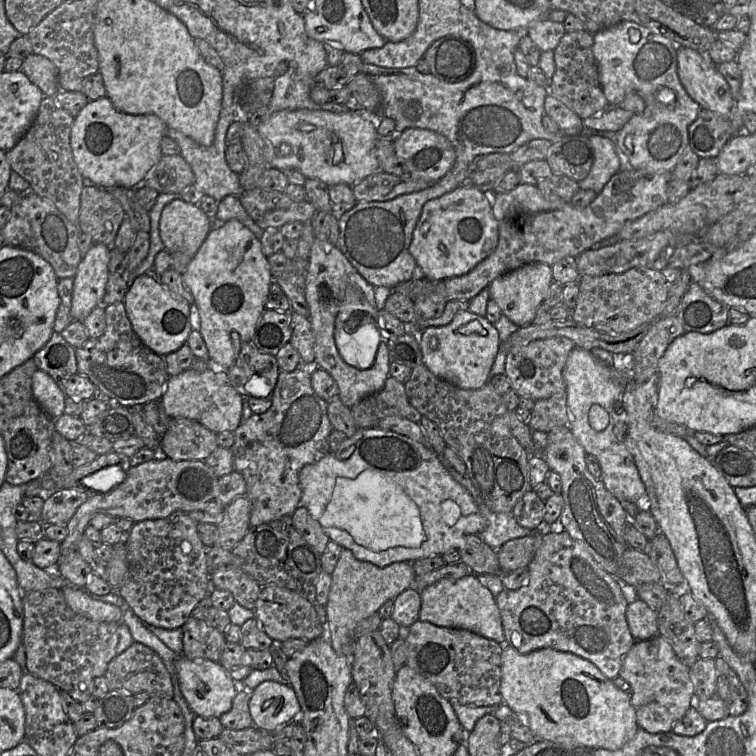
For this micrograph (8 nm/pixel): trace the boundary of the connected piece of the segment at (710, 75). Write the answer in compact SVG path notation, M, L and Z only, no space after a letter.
M689 48L677 51L678 76L690 97L702 109L729 118L735 106L729 84L705 55Z

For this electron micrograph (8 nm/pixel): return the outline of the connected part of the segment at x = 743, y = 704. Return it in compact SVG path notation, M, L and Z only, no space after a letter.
M717 656L715 659L716 669L716 696L726 705L731 716L743 714L748 707L748 694L737 674Z

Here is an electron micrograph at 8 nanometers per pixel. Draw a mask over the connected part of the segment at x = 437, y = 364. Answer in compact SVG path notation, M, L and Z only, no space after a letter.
M468 310L458 312L445 326L428 327L419 335L423 365L437 377L462 389L479 389L488 377L502 343L494 324Z

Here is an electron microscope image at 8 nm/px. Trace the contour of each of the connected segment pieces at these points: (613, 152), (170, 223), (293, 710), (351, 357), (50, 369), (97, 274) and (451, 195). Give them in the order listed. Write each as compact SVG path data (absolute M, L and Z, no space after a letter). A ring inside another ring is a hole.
M589 133L594 161L588 176L578 182L580 189L599 193L611 177L623 169L624 159L615 143L601 133Z
M175 199L161 214L159 232L165 250L193 257L212 229L206 213L196 204Z
M264 681L250 694L250 715L254 726L260 730L274 731L286 723L297 721L300 710L295 691L290 685Z
M366 314L352 315L348 319L348 322L341 323L341 327L339 328L339 330L337 330L336 322L334 337L339 354L343 358L343 360L350 366L361 370L368 369L373 365L377 349L380 342L382 341L382 337L375 323L375 320L371 316ZM354 318L360 319L357 319L356 324L354 325L353 329L351 329L349 328L349 321Z
M53 332L48 342L33 355L39 370L49 374L63 391L64 383L77 373L75 348L60 333Z
M93 243L81 258L73 277L71 317L83 321L95 307L105 308L102 302L108 281L109 247Z
M459 186L424 204L409 247L418 266L418 275L432 281L460 276L495 250L499 224L493 214L491 196L492 193L474 187Z

